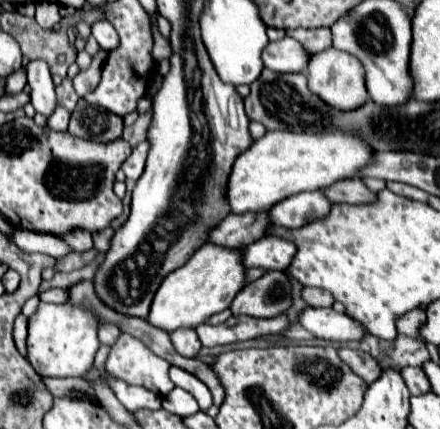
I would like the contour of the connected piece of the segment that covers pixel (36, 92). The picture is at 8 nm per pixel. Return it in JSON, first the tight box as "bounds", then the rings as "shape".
{"bounds":[27,59,57,117],"shape":[[[41,59],[31,61],[27,65],[27,79],[31,87],[31,105],[35,107],[37,113],[51,117],[57,107],[57,99],[55,99],[55,85],[47,63]]]}

